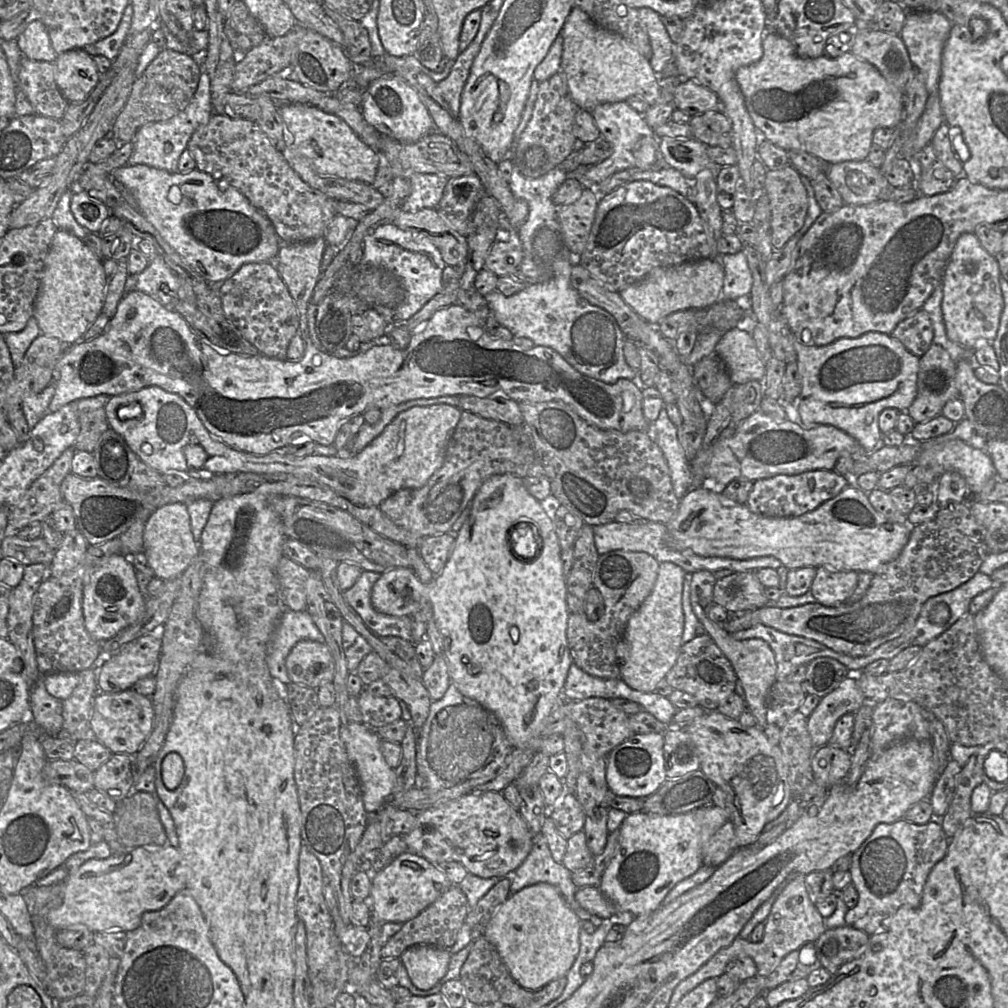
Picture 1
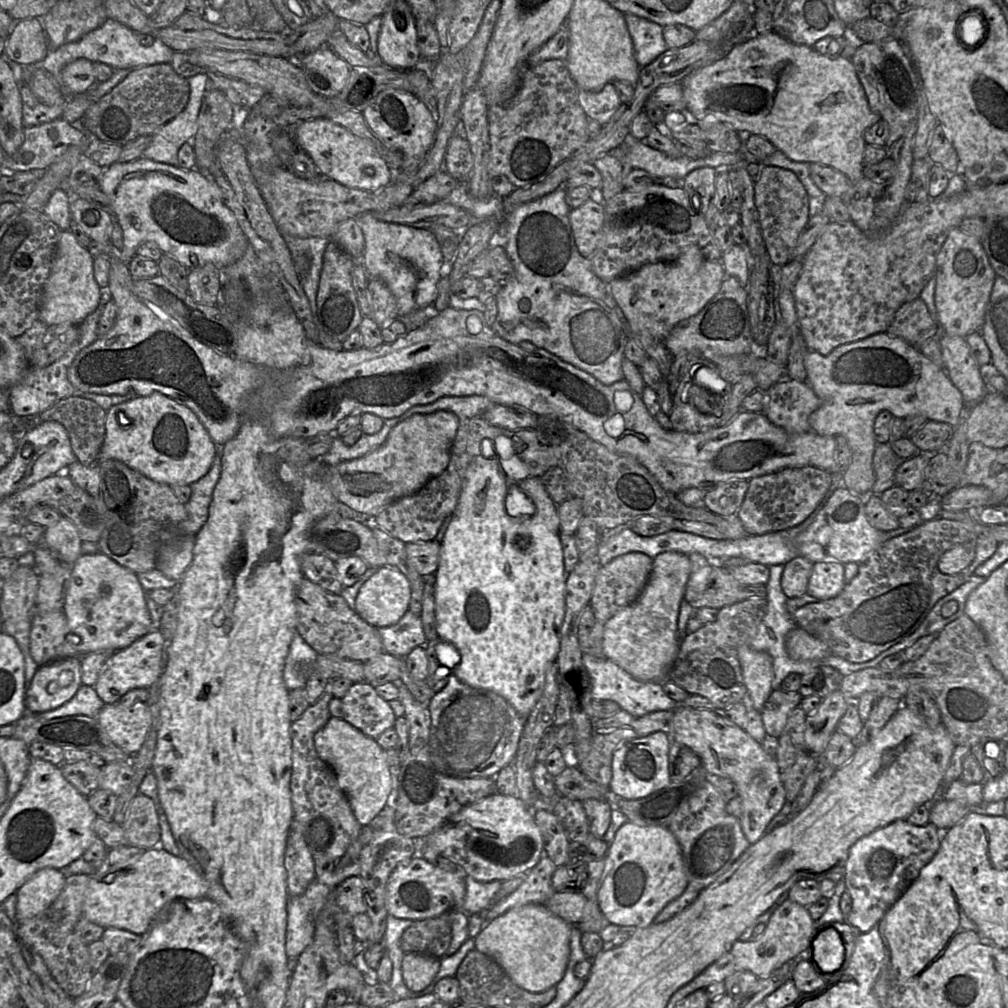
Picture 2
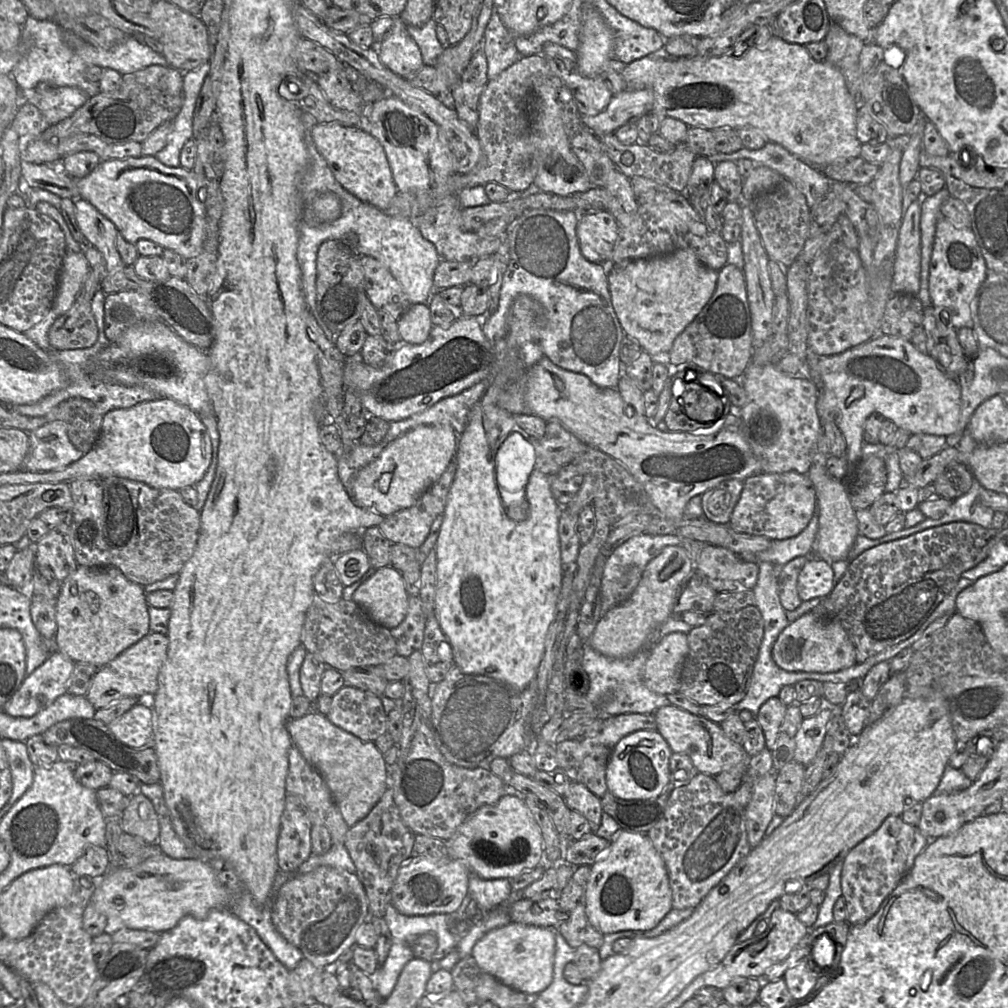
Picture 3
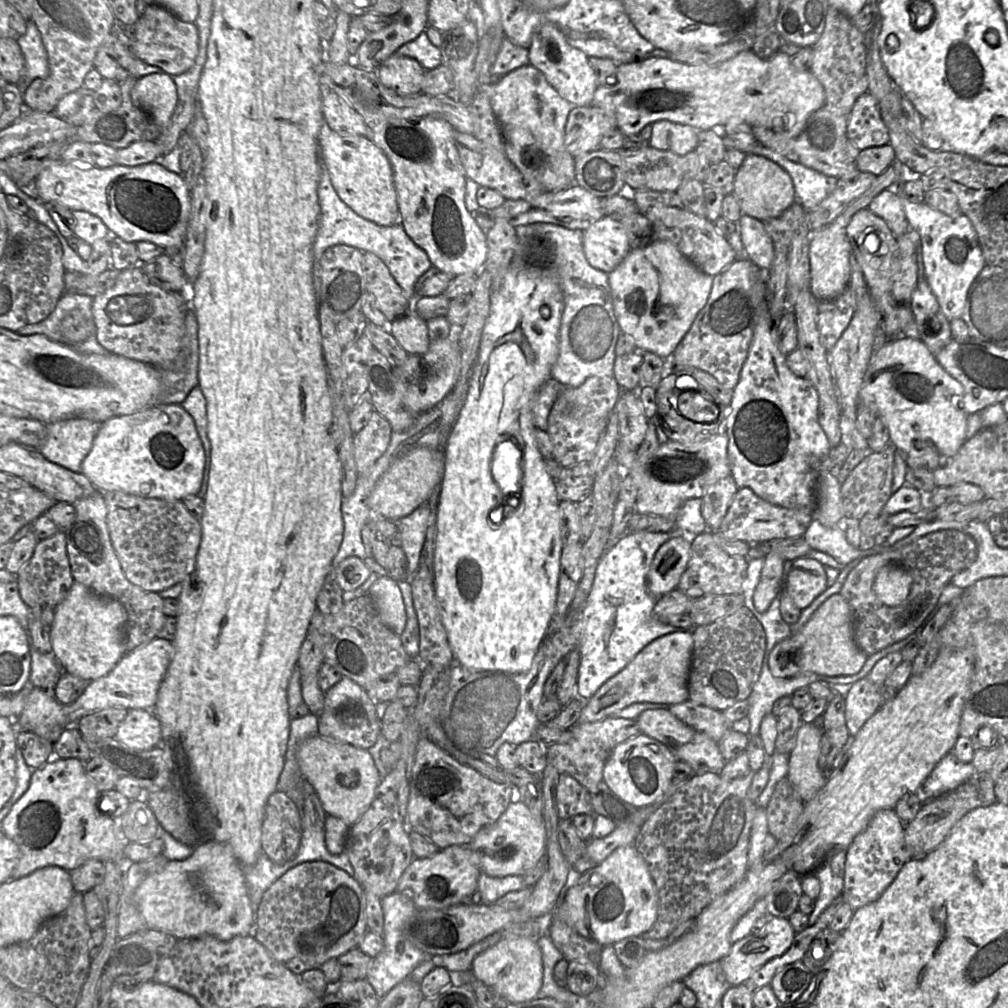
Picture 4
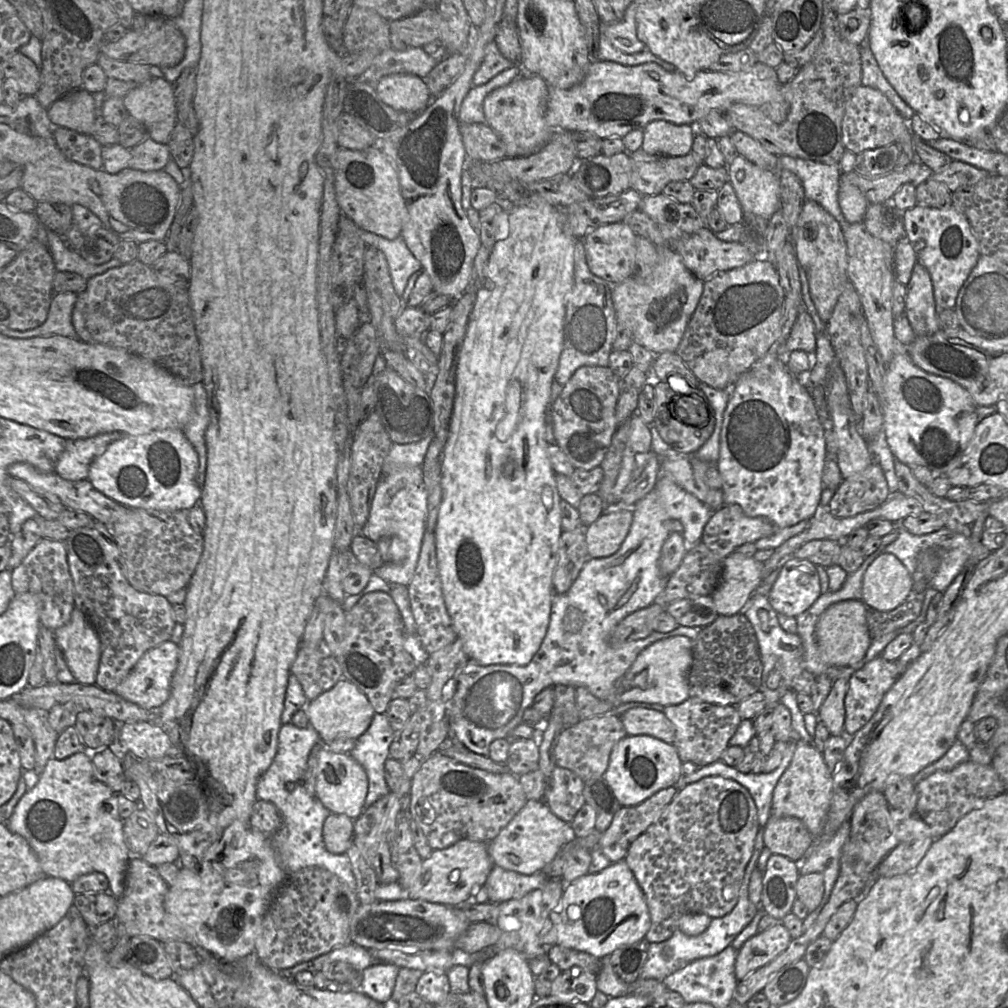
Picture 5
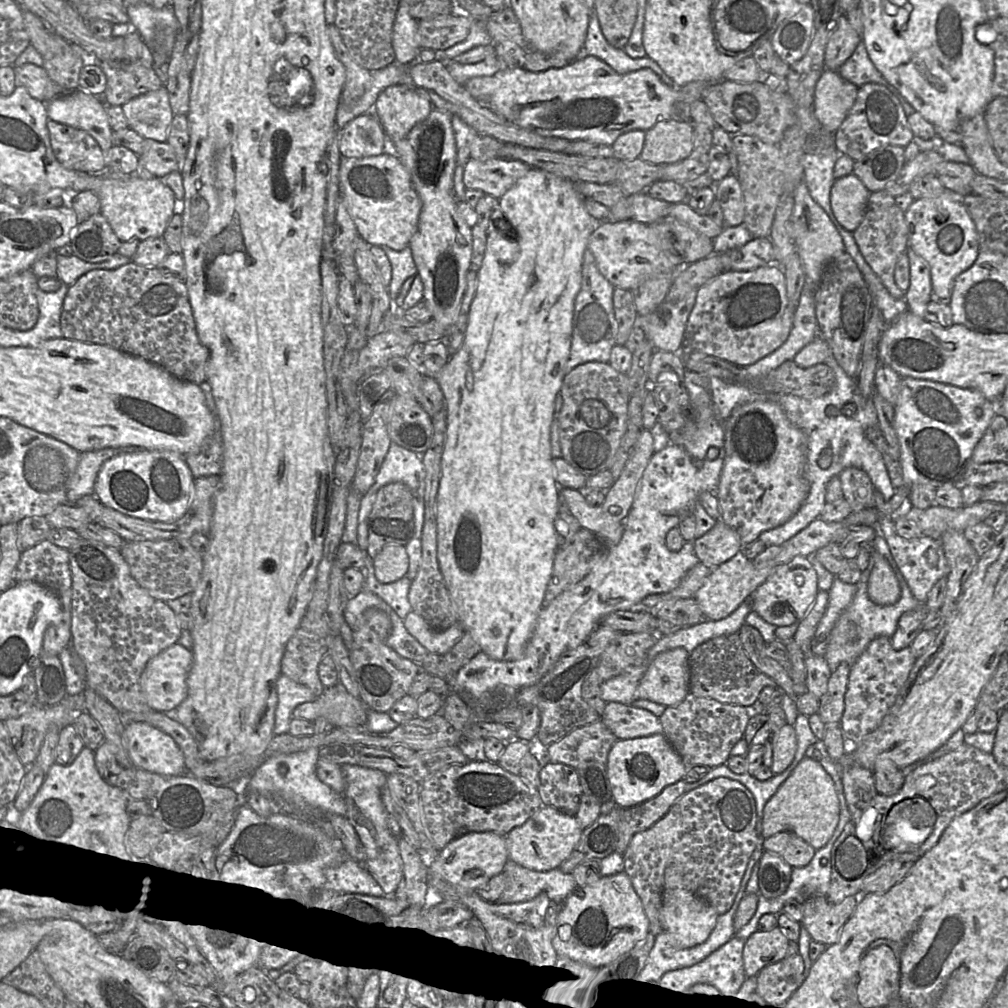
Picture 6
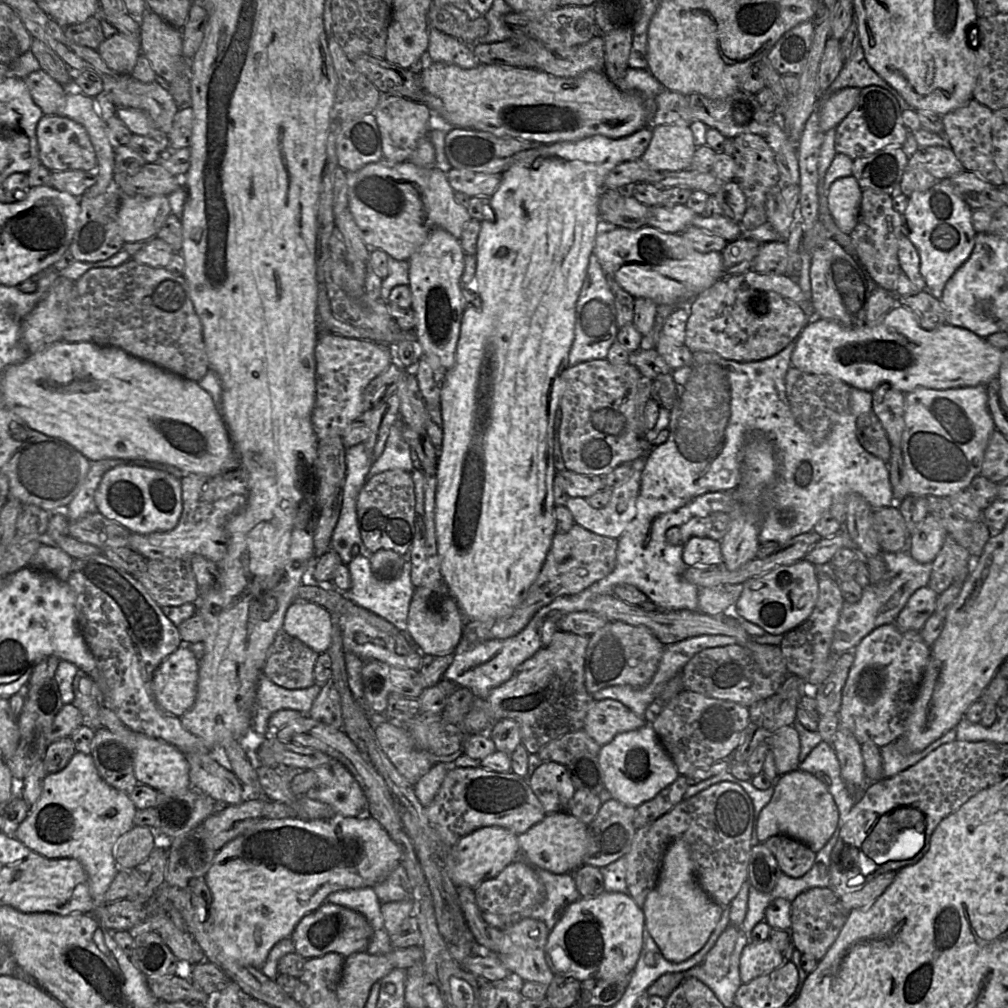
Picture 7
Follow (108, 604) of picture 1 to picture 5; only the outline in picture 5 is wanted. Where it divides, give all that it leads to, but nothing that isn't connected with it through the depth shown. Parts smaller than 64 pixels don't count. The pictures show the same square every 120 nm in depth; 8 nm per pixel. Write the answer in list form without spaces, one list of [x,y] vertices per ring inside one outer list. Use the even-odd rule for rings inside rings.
[[[74,607],[69,621],[54,630],[53,635],[75,680],[79,684],[95,684],[101,643],[86,615]]]

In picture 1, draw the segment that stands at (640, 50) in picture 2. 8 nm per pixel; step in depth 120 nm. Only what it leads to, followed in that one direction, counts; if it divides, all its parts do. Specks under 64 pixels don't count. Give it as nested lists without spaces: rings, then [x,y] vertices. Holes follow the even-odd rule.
[[[648,7],[639,8],[638,11],[652,48],[649,63],[654,72],[660,74],[665,65],[674,58],[674,43],[671,41],[660,14]]]

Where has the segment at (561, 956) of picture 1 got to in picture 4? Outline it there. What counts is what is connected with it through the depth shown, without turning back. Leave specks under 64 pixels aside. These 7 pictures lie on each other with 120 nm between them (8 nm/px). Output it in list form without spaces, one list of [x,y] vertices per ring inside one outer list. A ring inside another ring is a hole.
[[[526,936],[503,937],[474,958],[471,967],[473,975],[507,1003],[537,999],[543,981],[542,953],[537,939]]]

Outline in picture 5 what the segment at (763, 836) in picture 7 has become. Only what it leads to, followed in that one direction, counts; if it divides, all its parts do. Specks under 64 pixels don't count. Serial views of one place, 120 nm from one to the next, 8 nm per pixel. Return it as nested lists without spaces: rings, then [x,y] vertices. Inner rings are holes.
[[[798,741],[790,765],[778,780],[774,789],[771,816],[791,816],[800,819],[813,838],[821,836],[830,808],[833,773],[827,768],[823,754],[811,743]]]

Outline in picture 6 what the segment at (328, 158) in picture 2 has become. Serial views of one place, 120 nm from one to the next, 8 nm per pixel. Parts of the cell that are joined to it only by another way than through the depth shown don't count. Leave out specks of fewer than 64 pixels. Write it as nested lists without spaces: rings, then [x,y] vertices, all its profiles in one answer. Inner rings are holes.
[[[388,150],[364,158],[341,157],[340,190],[359,235],[370,245],[401,251],[409,246],[418,229],[422,202],[411,177],[399,158]]]

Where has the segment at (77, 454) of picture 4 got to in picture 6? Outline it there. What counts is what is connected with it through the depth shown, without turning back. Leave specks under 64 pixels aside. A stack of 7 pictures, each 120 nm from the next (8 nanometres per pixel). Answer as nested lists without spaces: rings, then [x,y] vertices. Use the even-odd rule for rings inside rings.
[[[137,447],[103,448],[80,454],[77,469],[67,491],[67,503],[75,504],[84,496],[94,495],[95,481],[102,465],[110,458]]]

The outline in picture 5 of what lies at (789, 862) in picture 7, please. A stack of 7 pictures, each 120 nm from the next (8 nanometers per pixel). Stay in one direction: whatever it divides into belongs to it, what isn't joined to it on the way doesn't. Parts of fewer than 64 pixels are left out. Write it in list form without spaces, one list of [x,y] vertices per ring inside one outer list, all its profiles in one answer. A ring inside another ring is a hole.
[[[770,816],[764,826],[764,845],[771,853],[799,862],[813,844],[804,823],[791,816]]]

